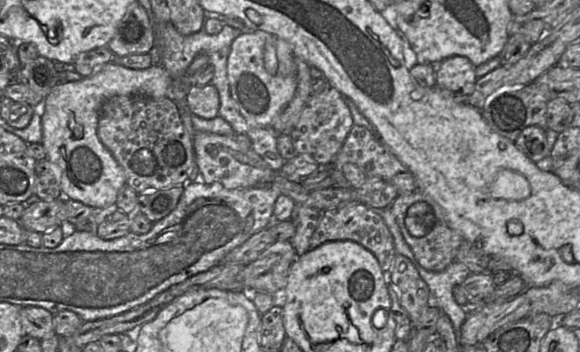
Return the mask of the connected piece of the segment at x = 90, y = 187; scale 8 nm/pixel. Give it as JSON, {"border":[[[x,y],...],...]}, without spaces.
{"border":[[[109,62],[89,77],[83,77],[79,81],[59,83],[51,90],[45,98],[45,110],[42,115],[42,144],[46,150],[47,159],[61,170],[64,199],[80,201],[96,209],[103,209],[116,202],[120,189],[126,185],[126,176],[123,168],[97,135],[101,107],[106,100],[116,95],[140,95],[153,99],[169,97],[171,84],[172,78],[169,72],[160,64],[135,70],[122,64]]]}

